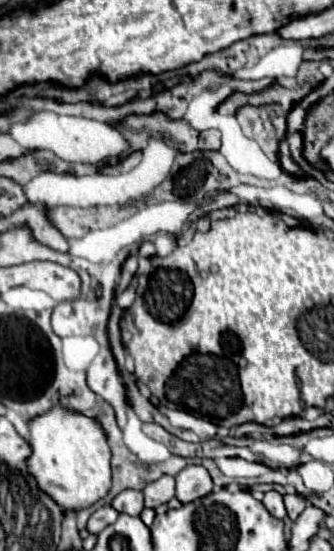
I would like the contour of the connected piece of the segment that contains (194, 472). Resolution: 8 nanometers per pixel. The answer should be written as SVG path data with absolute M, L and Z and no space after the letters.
M188 466L176 476L176 498L186 504L212 492L212 478L202 466Z

